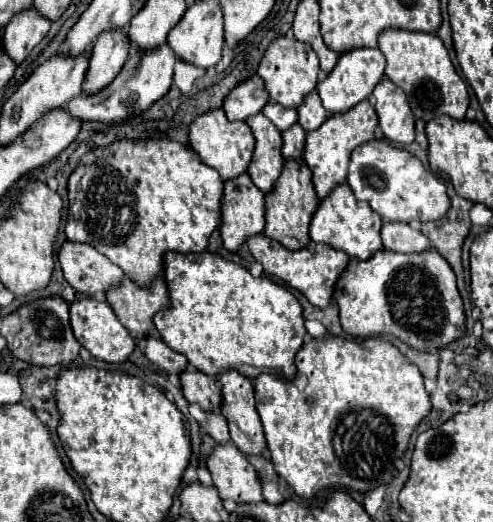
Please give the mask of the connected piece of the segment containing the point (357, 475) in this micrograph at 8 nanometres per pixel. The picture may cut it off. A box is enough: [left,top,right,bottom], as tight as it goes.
[254,336,432,500]

